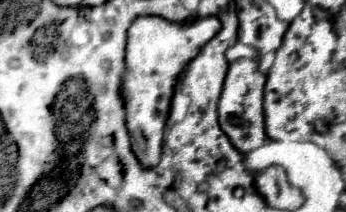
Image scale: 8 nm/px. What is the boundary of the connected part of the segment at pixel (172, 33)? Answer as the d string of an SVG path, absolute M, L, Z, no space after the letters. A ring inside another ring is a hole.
M141 16L129 28L125 64L127 74L121 88L125 103L126 126L131 136L131 150L143 168L155 168L161 158L165 120L173 100L179 76L201 48L219 32L217 18L207 16L189 24L173 24L159 16Z

